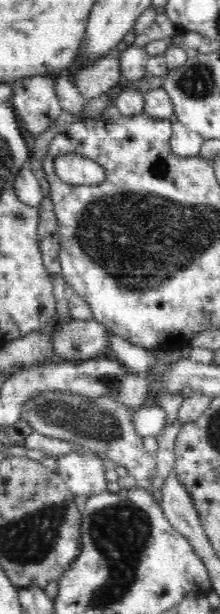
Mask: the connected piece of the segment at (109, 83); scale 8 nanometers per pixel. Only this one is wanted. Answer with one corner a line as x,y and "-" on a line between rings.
111,53
98,59
94,64
76,72
72,81
87,100
98,99
119,85
122,76
118,54

